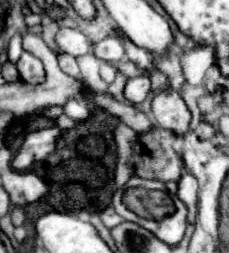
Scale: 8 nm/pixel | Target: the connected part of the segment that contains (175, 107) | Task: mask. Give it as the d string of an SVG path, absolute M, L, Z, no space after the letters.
M166 88L152 100L152 114L160 128L172 130L176 136L184 136L190 122L190 112L182 96L174 88Z

